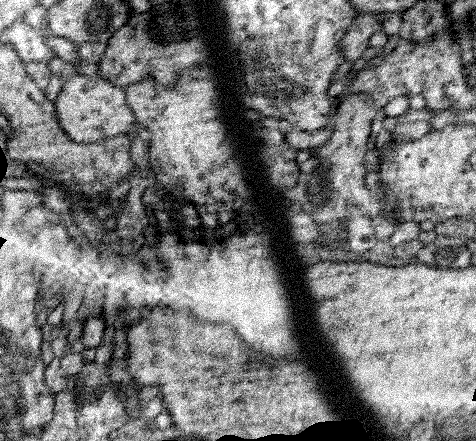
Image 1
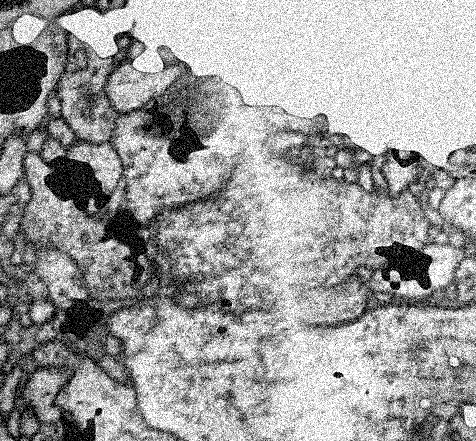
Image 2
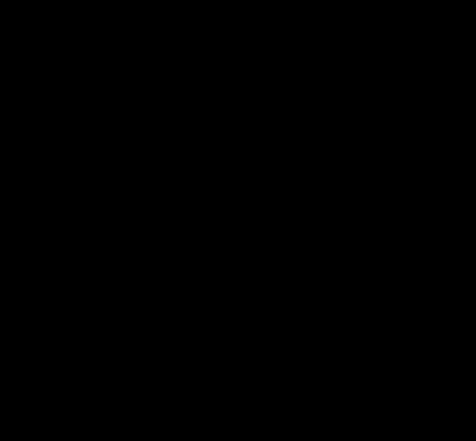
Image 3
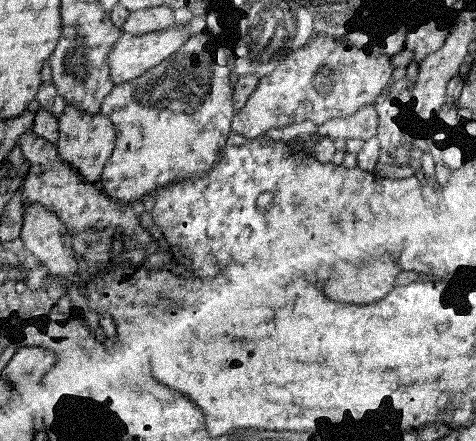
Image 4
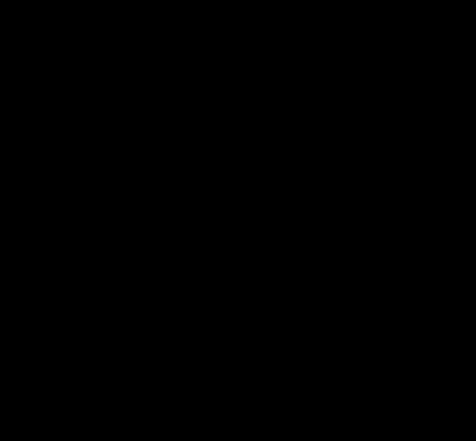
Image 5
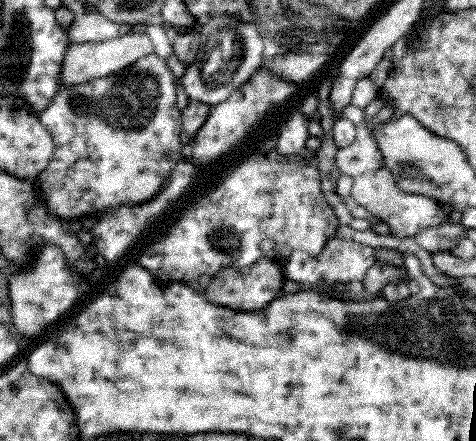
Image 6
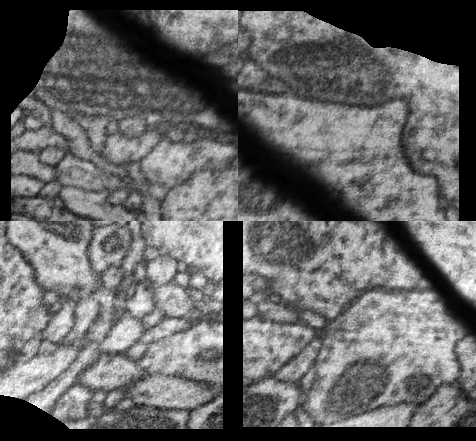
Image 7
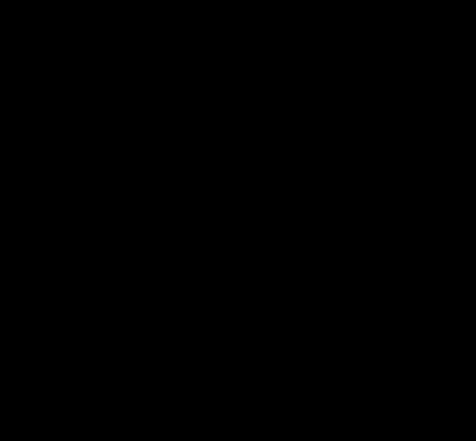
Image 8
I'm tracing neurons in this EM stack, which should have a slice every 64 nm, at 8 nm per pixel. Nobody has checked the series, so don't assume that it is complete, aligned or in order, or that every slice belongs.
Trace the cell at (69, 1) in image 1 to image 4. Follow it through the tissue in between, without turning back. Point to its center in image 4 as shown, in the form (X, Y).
(133, 54)

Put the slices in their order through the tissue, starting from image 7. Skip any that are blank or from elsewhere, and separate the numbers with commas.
7, 6, 4, 2, 1

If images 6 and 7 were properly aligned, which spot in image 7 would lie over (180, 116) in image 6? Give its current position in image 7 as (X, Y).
(314, 367)

